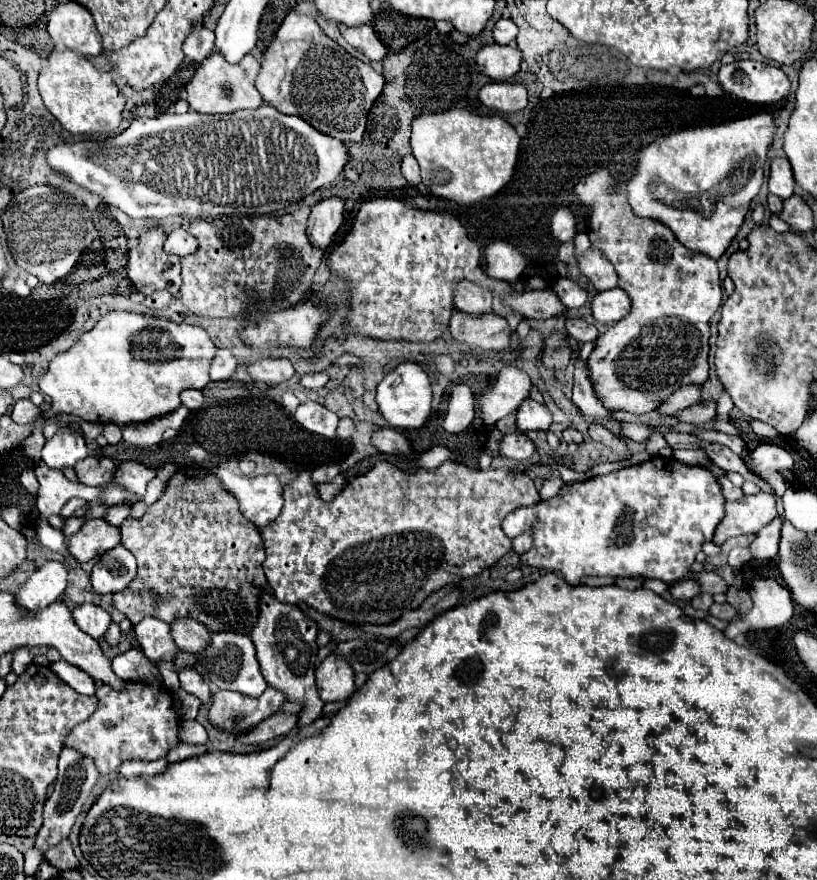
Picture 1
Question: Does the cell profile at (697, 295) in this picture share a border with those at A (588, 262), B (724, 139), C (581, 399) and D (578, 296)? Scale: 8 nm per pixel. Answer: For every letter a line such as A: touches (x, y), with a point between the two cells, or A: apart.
A: touches (609, 261)
B: touches (666, 226)
C: touches (597, 398)
D: apart

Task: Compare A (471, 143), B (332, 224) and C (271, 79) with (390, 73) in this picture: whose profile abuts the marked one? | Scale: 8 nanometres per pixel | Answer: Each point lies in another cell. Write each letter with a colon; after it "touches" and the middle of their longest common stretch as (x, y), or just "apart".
A: touches (432, 112)
B: touches (344, 205)
C: touches (370, 109)

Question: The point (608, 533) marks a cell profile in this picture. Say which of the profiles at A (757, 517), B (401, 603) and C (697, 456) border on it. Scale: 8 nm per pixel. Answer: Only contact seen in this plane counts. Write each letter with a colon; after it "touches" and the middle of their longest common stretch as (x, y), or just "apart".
A: touches (719, 521)
B: touches (509, 513)
C: touches (684, 463)

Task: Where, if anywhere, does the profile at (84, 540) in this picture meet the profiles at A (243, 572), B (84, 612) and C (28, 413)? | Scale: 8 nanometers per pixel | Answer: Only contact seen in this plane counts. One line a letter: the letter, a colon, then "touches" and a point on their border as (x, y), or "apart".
A: touches (120, 535)
B: apart
C: apart

